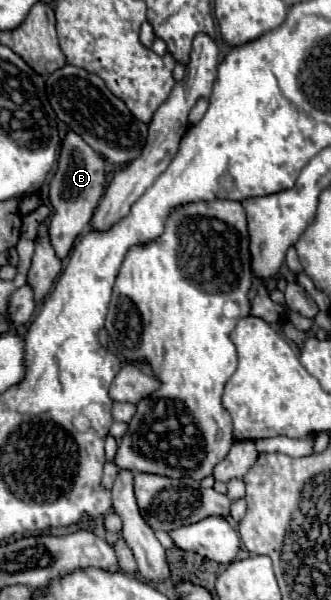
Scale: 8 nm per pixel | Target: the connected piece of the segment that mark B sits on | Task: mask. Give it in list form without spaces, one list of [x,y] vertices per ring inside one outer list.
[[[67,130],[61,142],[57,172],[49,182],[49,202],[55,210],[49,220],[49,236],[59,258],[65,258],[69,254],[75,238],[89,226],[97,202],[103,196],[105,184],[105,160],[101,154],[97,154],[77,132]]]

